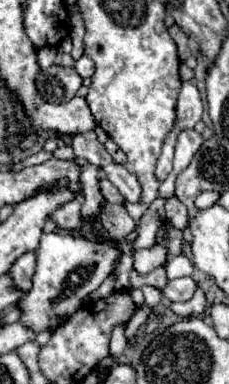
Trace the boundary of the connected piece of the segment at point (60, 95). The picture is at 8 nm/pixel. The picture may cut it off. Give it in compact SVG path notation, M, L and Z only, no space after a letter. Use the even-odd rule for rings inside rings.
M53 64L37 72L35 84L37 84L39 94L47 102L63 104L63 102L69 102L77 94L77 90L83 84L83 78L73 68Z

